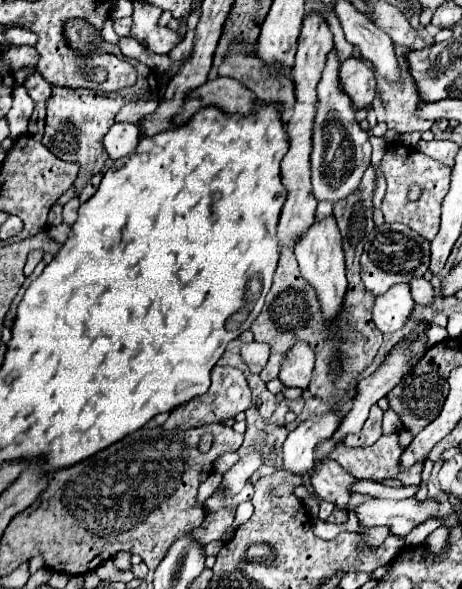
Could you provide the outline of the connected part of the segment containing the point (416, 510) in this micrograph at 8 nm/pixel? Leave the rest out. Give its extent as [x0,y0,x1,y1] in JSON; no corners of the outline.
[353,498,437,538]

